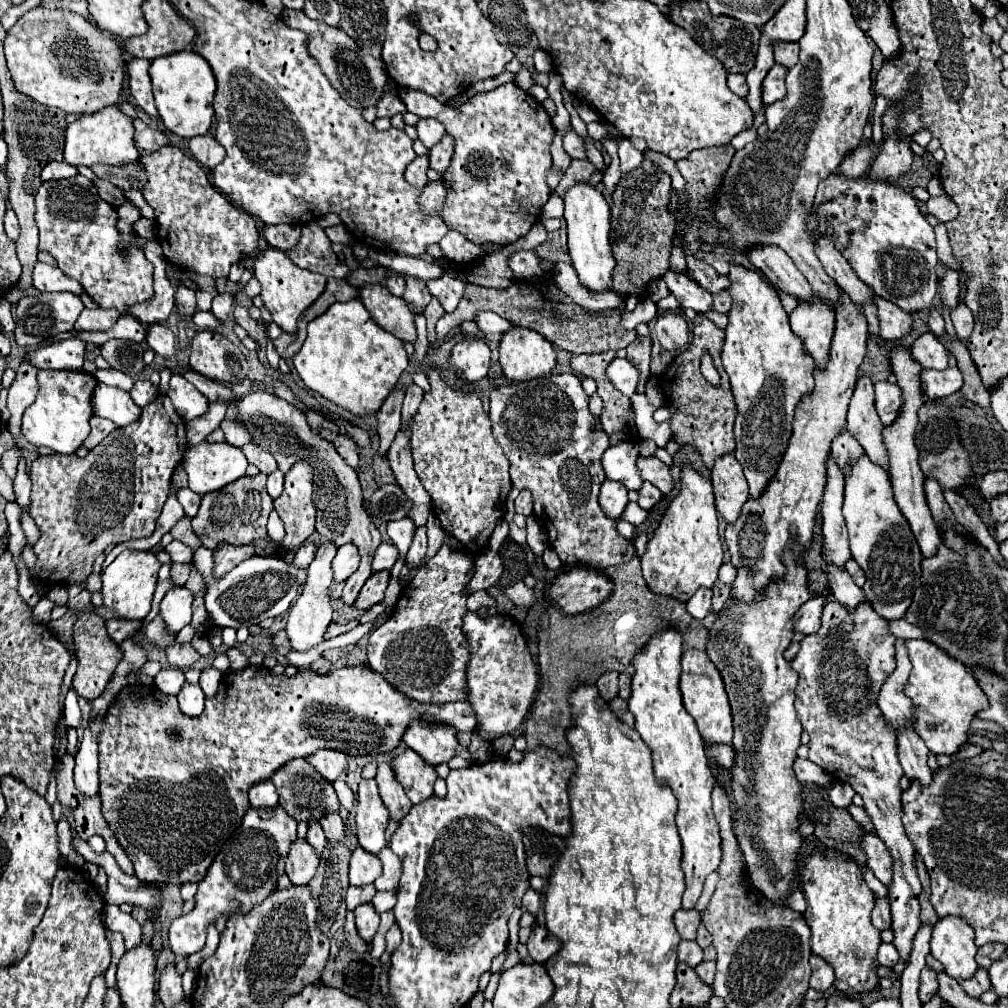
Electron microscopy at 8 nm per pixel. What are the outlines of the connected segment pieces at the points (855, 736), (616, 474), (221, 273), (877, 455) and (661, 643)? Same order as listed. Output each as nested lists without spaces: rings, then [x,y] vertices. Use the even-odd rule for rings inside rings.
[[[827,601],[823,607],[823,625],[817,633],[805,635],[795,659],[791,659],[791,667],[799,673],[799,685],[795,689],[795,709],[797,717],[809,735],[809,759],[823,767],[835,779],[849,783],[863,799],[865,811],[871,817],[879,837],[891,851],[895,859],[895,881],[891,883],[891,915],[893,915],[893,945],[901,951],[901,959],[907,963],[907,955],[911,953],[911,943],[921,927],[919,923],[919,893],[921,883],[915,871],[915,849],[903,829],[901,823],[901,787],[899,779],[903,777],[901,763],[897,757],[897,735],[883,723],[883,713],[879,711],[877,697],[885,679],[895,669],[895,635],[889,631],[889,621],[877,615],[869,601],[861,601],[853,611],[843,607],[839,601]]]
[[[621,441],[617,445],[611,445],[601,459],[605,477],[623,483],[627,489],[639,489],[643,481],[639,479],[635,467],[637,455],[639,455],[639,441]]]
[[[165,145],[155,153],[145,155],[143,165],[147,169],[147,187],[143,187],[143,197],[155,209],[155,219],[159,223],[157,239],[163,247],[163,255],[167,261],[177,263],[179,267],[189,267],[197,273],[193,279],[201,289],[197,291],[197,311],[207,311],[217,295],[215,279],[227,277],[231,263],[253,253],[257,247],[257,223],[243,209],[235,209],[225,195],[209,183],[203,167],[187,157],[179,147]]]
[[[861,375],[857,379],[857,387],[849,403],[847,429],[859,441],[863,451],[871,459],[875,459],[875,463],[879,463],[881,467],[887,467],[887,453],[885,453],[883,439],[881,439],[883,425],[879,423],[873,401],[875,401],[873,381],[869,375]]]
[[[665,623],[633,655],[635,675],[631,681],[631,697],[627,703],[629,703],[629,711],[635,715],[637,733],[653,751],[655,777],[671,785],[679,803],[677,829],[683,841],[681,869],[685,873],[685,885],[687,885],[683,895],[683,909],[695,909],[699,895],[703,891],[705,877],[719,867],[721,837],[719,837],[719,825],[711,809],[711,791],[715,779],[707,765],[703,737],[699,735],[695,719],[687,713],[687,709],[681,703],[681,691],[679,691],[681,657],[683,657],[683,635],[677,627]]]

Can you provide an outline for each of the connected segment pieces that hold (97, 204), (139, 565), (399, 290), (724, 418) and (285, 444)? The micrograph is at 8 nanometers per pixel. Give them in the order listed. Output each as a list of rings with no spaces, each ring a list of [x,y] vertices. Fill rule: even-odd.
[[[83,175],[71,179],[47,181],[35,193],[35,221],[39,227],[39,249],[55,257],[59,269],[77,279],[85,293],[103,309],[117,309],[127,313],[135,303],[151,301],[153,297],[153,265],[145,257],[139,235],[131,229],[127,251],[119,249],[121,231],[117,227],[119,215],[113,205],[103,201],[93,185]]]
[[[123,551],[117,559],[103,571],[103,603],[107,609],[115,611],[121,619],[145,619],[153,593],[157,587],[157,571],[161,563],[151,551]]]
[[[393,273],[393,275],[389,275],[389,277],[387,277],[385,287],[387,287],[387,289],[393,293],[393,295],[401,297],[401,295],[403,295],[403,291],[405,291],[405,279],[403,279],[401,275]]]
[[[697,315],[695,323],[693,323],[693,341],[691,345],[679,353],[671,365],[667,367],[667,371],[659,377],[659,387],[663,391],[663,395],[667,397],[669,403],[675,403],[679,407],[679,415],[673,415],[673,441],[681,443],[689,443],[693,447],[697,447],[703,455],[703,463],[705,467],[713,467],[713,461],[717,457],[729,455],[735,451],[735,433],[733,433],[733,423],[735,423],[735,415],[737,415],[737,403],[727,379],[727,373],[723,371],[721,365],[721,349],[723,349],[723,337],[725,333],[721,329],[717,329],[709,319]],[[709,351],[713,357],[713,365],[721,375],[721,385],[713,387],[701,373],[701,357],[703,353]]]
[[[191,369],[185,371],[183,377],[187,381],[191,381],[207,397],[209,403],[223,401],[223,403],[233,405],[235,407],[235,419],[249,431],[255,445],[259,445],[261,449],[265,449],[267,453],[271,453],[275,457],[275,461],[277,461],[277,465],[283,473],[299,459],[307,459],[315,467],[313,501],[315,501],[315,507],[317,507],[317,533],[321,533],[323,537],[334,542],[337,546],[352,543],[357,546],[361,554],[359,571],[355,571],[345,581],[343,597],[341,597],[347,605],[353,605],[359,591],[361,591],[361,585],[373,573],[371,570],[372,555],[381,543],[381,533],[379,533],[377,525],[373,523],[373,519],[367,515],[367,511],[363,507],[363,493],[361,493],[361,487],[359,487],[357,473],[335,451],[333,443],[329,443],[321,435],[315,435],[309,429],[305,413],[295,409],[285,399],[281,399],[277,395],[271,395],[267,391],[253,391],[253,393],[247,393],[243,397],[235,397],[235,393],[227,385],[223,385],[219,381],[213,381],[213,379],[207,379],[207,377],[199,375],[197,371],[191,371]]]

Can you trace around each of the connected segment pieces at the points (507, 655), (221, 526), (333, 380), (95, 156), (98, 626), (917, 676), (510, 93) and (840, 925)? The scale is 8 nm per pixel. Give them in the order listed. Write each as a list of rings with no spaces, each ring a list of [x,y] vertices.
[[[467,613],[465,633],[471,643],[471,663],[467,667],[467,689],[471,697],[467,701],[475,707],[481,735],[495,739],[515,731],[523,723],[539,689],[539,671],[519,623],[507,615],[481,619],[477,613]]]
[[[259,473],[255,477],[241,477],[219,491],[207,493],[201,501],[199,513],[193,519],[193,531],[199,535],[201,543],[209,549],[215,549],[217,543],[227,541],[233,545],[247,545],[259,537],[267,537],[267,517],[273,509],[273,499],[265,489],[267,475]]]
[[[361,299],[333,303],[323,315],[311,319],[307,323],[307,339],[293,357],[297,373],[311,391],[321,393],[353,415],[375,413],[395,389],[407,363],[409,357],[403,343],[371,319]]]
[[[117,105],[105,107],[97,113],[77,119],[75,123],[69,123],[65,133],[65,161],[69,165],[75,167],[79,165],[93,167],[99,163],[119,165],[119,163],[131,163],[135,159],[139,159],[139,151],[133,139],[133,119],[123,115]]]
[[[67,587],[69,591],[69,609],[77,611],[77,623],[73,625],[73,641],[75,641],[75,651],[77,651],[77,673],[73,675],[73,689],[77,695],[93,701],[105,691],[105,685],[115,673],[115,667],[119,665],[123,651],[121,647],[107,635],[105,619],[93,611],[91,603],[91,593],[81,587]]]
[[[909,639],[905,641],[909,659],[911,659],[911,675],[905,683],[905,695],[915,703],[915,731],[925,741],[931,753],[947,753],[955,755],[955,751],[967,743],[969,725],[981,709],[987,709],[987,695],[971,675],[963,663],[939,651],[935,643],[925,639]]]
[[[503,83],[489,93],[479,93],[459,109],[447,107],[427,93],[411,89],[401,89],[401,101],[407,105],[407,111],[417,117],[433,117],[441,121],[447,133],[455,139],[451,167],[447,169],[447,183],[451,183],[453,191],[447,195],[447,211],[443,211],[443,221],[451,229],[463,231],[477,243],[501,245],[517,241],[539,221],[539,209],[553,193],[547,185],[547,171],[553,165],[549,149],[555,137],[551,117],[539,101],[521,91],[515,83]]]
[[[809,855],[801,867],[801,889],[807,901],[803,917],[811,927],[811,949],[835,969],[833,985],[851,995],[873,991],[879,985],[877,949],[881,933],[871,923],[875,895],[871,895],[857,863],[831,859],[831,855]]]

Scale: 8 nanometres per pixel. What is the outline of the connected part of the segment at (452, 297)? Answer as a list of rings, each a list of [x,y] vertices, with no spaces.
[[[443,273],[443,279],[431,279],[427,281],[427,289],[431,291],[431,295],[439,297],[441,305],[445,307],[447,313],[455,311],[461,297],[465,295],[465,287],[469,285],[469,281],[461,281],[451,277],[449,273]]]

